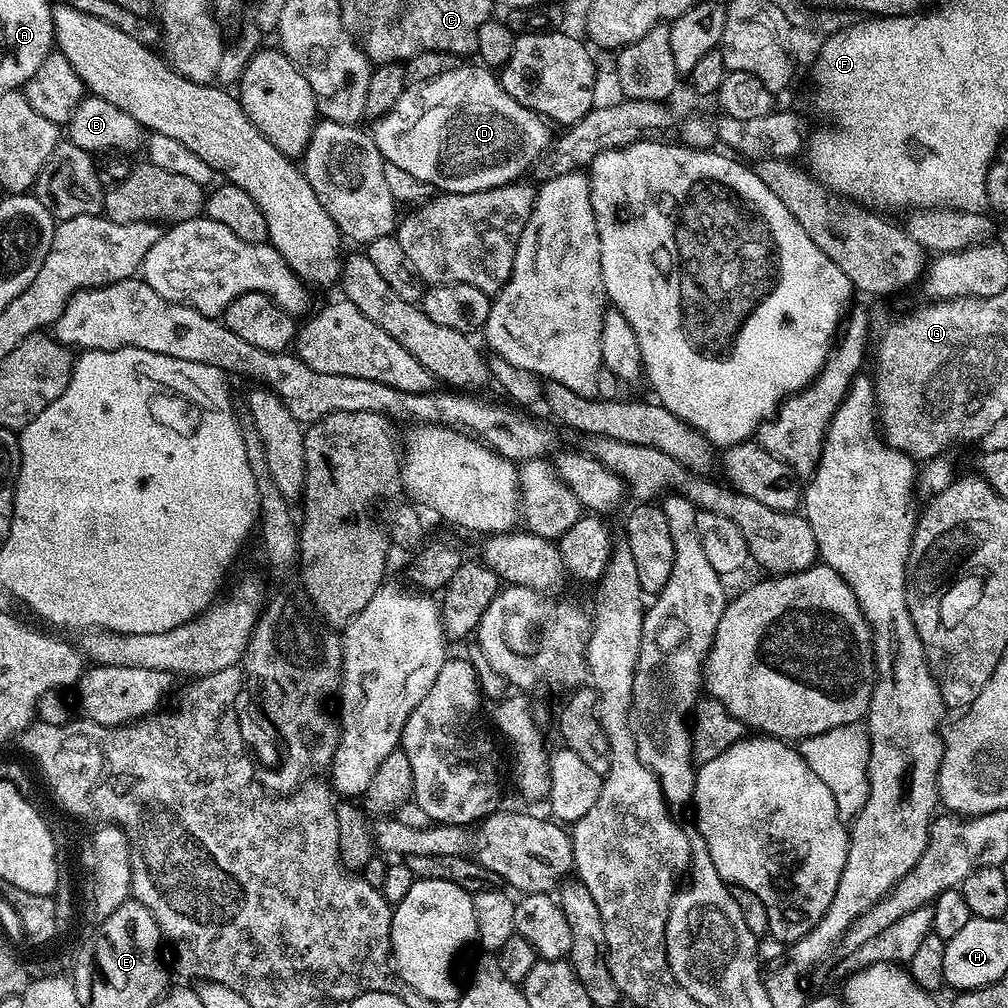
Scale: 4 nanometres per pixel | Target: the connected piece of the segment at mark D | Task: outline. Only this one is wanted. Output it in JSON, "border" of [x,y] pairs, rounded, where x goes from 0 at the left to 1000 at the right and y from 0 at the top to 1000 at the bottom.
{"border":[[[472,62],[461,67],[447,67],[416,86],[402,86],[399,97],[391,101],[382,115],[372,120],[373,128],[368,128],[375,149],[384,162],[411,173],[415,181],[423,181],[438,191],[466,192],[515,180],[519,176],[516,174],[523,172],[548,143],[550,135],[544,132],[545,124],[533,111],[510,101],[510,97],[498,89],[489,68]]]}

